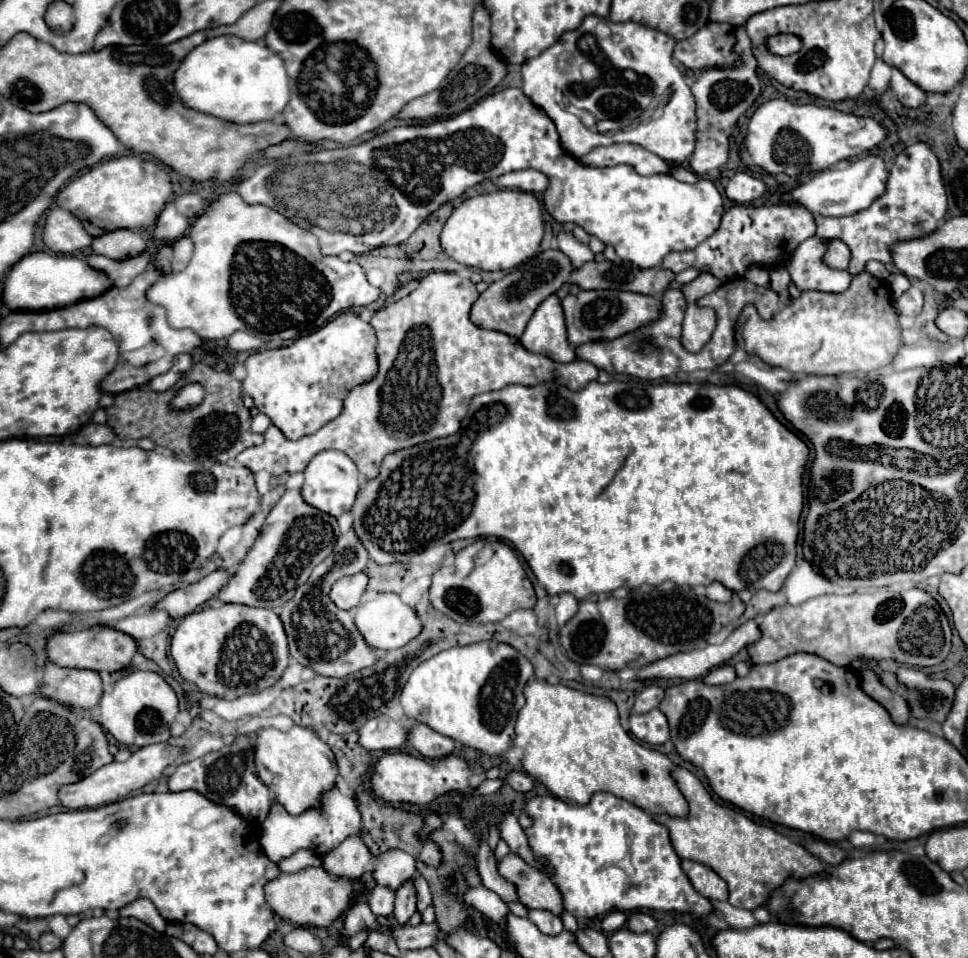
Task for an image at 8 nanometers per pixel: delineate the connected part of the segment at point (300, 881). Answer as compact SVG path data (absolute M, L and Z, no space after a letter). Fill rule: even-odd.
M306 867L298 873L280 873L276 879L264 885L266 903L270 909L288 919L294 925L314 925L328 927L342 911L346 911L356 899L360 899L360 891L364 889L362 881L350 881L342 877L332 877L322 867Z

